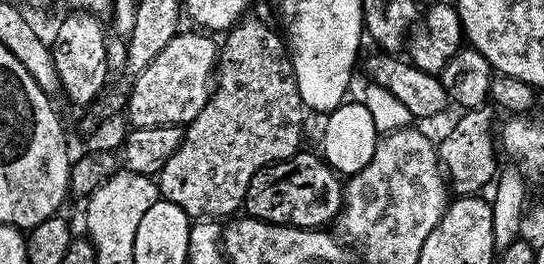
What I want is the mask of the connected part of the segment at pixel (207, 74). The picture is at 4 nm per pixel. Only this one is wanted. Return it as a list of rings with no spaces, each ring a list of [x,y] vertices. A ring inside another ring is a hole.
[[[187,30],[180,31],[179,35],[169,42],[169,46],[165,46],[165,50],[161,50],[161,54],[157,54],[157,58],[153,58],[153,62],[149,62],[149,66],[145,66],[145,70],[141,70],[141,74],[134,77],[131,97],[128,98],[125,109],[125,116],[132,120],[130,123],[134,127],[152,128],[162,124],[186,126],[193,118],[197,118],[197,114],[201,114],[205,102],[213,91],[213,73],[217,68],[216,41],[214,44],[210,40],[212,38],[210,35],[201,35],[203,36]]]

